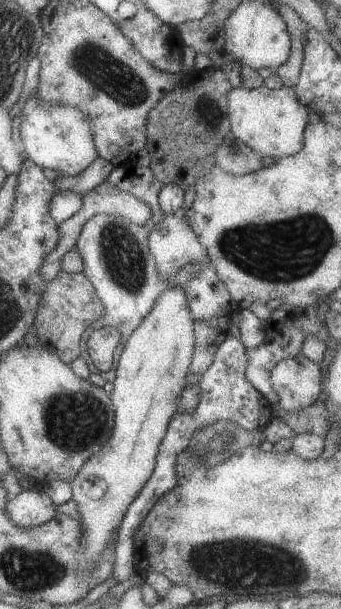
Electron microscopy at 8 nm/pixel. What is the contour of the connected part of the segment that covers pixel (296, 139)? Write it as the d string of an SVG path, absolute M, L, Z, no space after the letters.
M263 84L247 89L241 86L230 88L227 94L227 111L230 135L238 142L246 144L250 150L273 159L296 154L302 150L303 130L307 125L310 111L298 102L293 87L266 88Z

